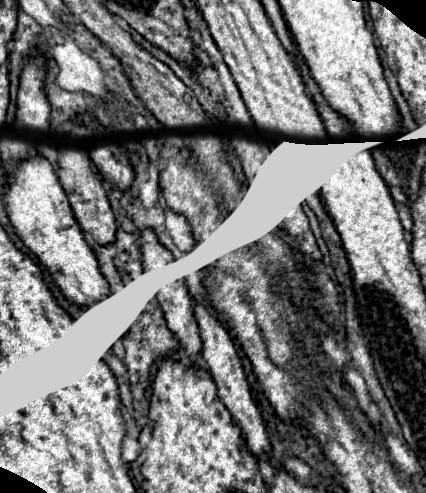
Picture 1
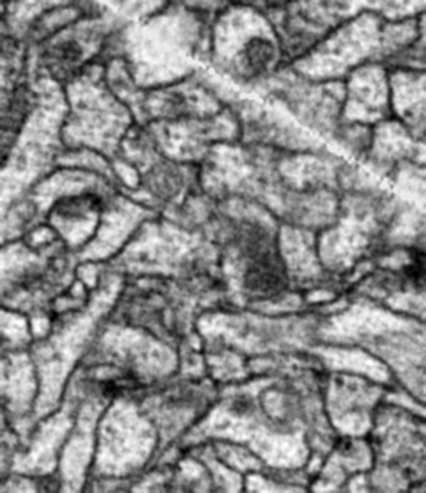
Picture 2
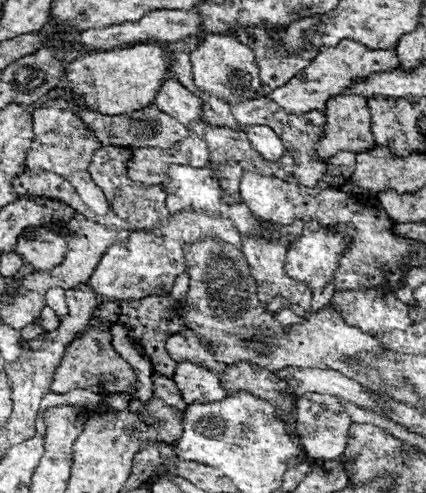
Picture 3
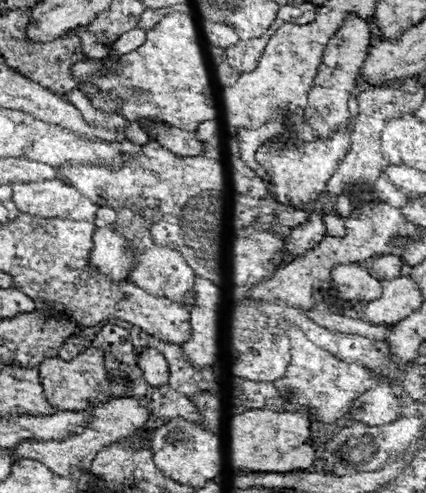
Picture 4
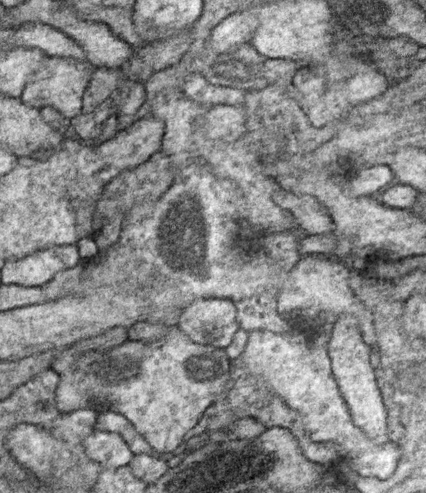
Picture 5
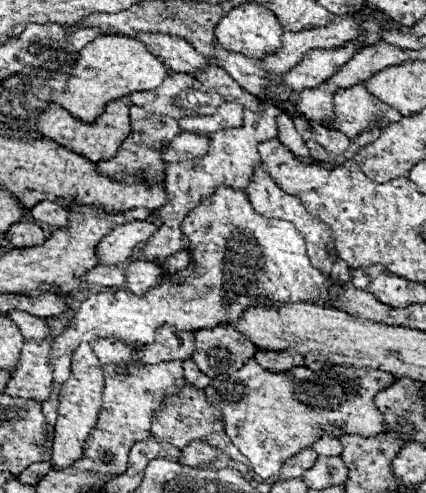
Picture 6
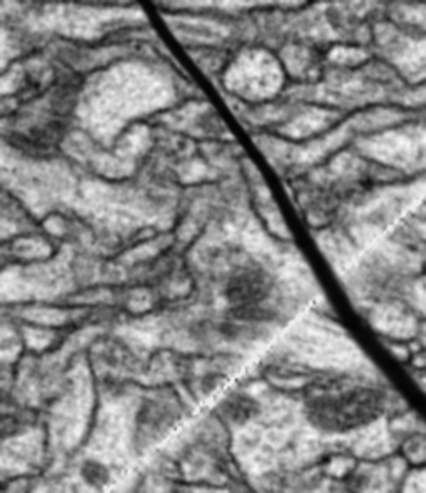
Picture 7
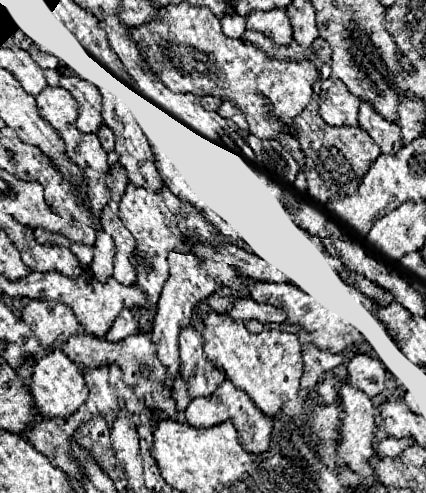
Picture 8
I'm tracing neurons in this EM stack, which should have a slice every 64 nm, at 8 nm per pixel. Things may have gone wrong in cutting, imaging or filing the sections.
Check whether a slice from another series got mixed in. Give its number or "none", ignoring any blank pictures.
1

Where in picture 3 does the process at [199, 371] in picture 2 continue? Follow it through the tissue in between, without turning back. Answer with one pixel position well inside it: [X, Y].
[164, 388]

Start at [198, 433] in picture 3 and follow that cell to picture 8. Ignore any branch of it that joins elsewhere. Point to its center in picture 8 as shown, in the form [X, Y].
[187, 49]

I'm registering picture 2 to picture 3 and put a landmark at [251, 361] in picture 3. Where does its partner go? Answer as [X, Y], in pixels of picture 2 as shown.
[280, 339]

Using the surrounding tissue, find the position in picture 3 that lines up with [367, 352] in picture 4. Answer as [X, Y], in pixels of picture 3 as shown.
[22, 177]

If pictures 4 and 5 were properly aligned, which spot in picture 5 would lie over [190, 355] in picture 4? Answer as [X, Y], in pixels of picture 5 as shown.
[162, 107]

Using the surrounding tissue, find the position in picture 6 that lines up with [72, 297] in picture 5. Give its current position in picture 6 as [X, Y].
[358, 320]

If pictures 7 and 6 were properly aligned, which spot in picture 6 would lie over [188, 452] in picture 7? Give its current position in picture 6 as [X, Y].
[190, 436]

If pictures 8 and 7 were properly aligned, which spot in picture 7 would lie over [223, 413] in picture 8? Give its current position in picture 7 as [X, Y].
[122, 152]

